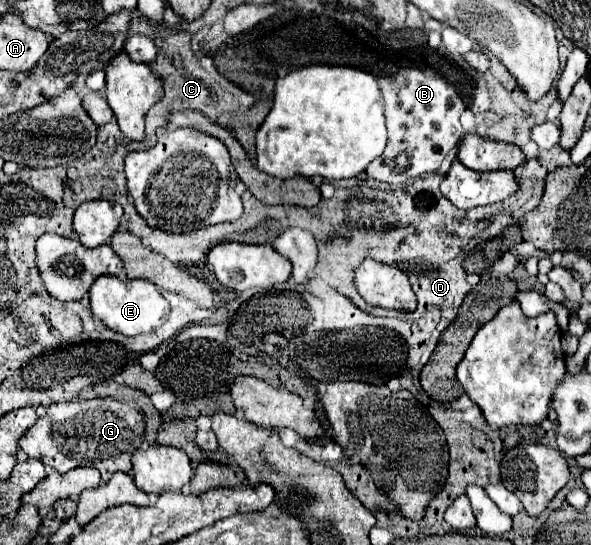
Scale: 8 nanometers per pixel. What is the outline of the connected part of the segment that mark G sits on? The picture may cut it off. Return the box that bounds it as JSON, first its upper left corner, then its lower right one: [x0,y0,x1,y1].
[20,398,144,482]

